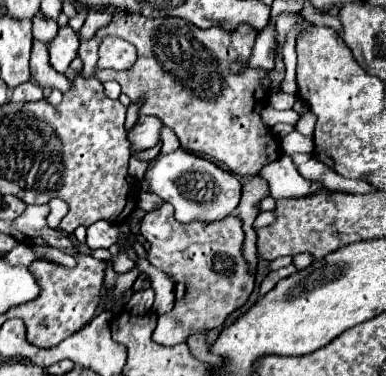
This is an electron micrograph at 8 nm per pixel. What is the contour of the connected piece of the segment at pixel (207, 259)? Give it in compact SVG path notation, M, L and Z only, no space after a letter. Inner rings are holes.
M164 203L160 209L142 217L140 233L152 245L148 261L176 283L176 305L172 311L158 315L158 327L152 335L156 343L186 343L194 333L220 327L232 311L248 301L254 289L254 273L250 273L248 261L242 255L244 231L236 215L210 225L202 221L180 223L174 219L172 205Z

